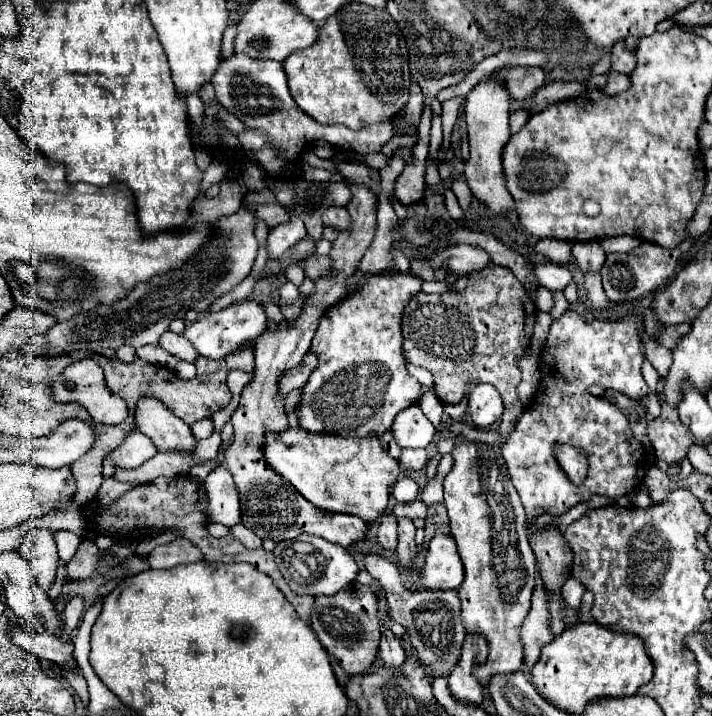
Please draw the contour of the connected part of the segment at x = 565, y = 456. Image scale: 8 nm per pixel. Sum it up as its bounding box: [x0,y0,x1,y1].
[557,446,587,484]

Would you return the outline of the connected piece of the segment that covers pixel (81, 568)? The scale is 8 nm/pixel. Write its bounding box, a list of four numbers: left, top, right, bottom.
[67,540,105,581]

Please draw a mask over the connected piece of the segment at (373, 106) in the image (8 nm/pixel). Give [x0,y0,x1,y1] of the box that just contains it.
[283,2,411,128]

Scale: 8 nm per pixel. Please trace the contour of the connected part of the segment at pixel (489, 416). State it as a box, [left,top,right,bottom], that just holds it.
[469,384,503,428]

